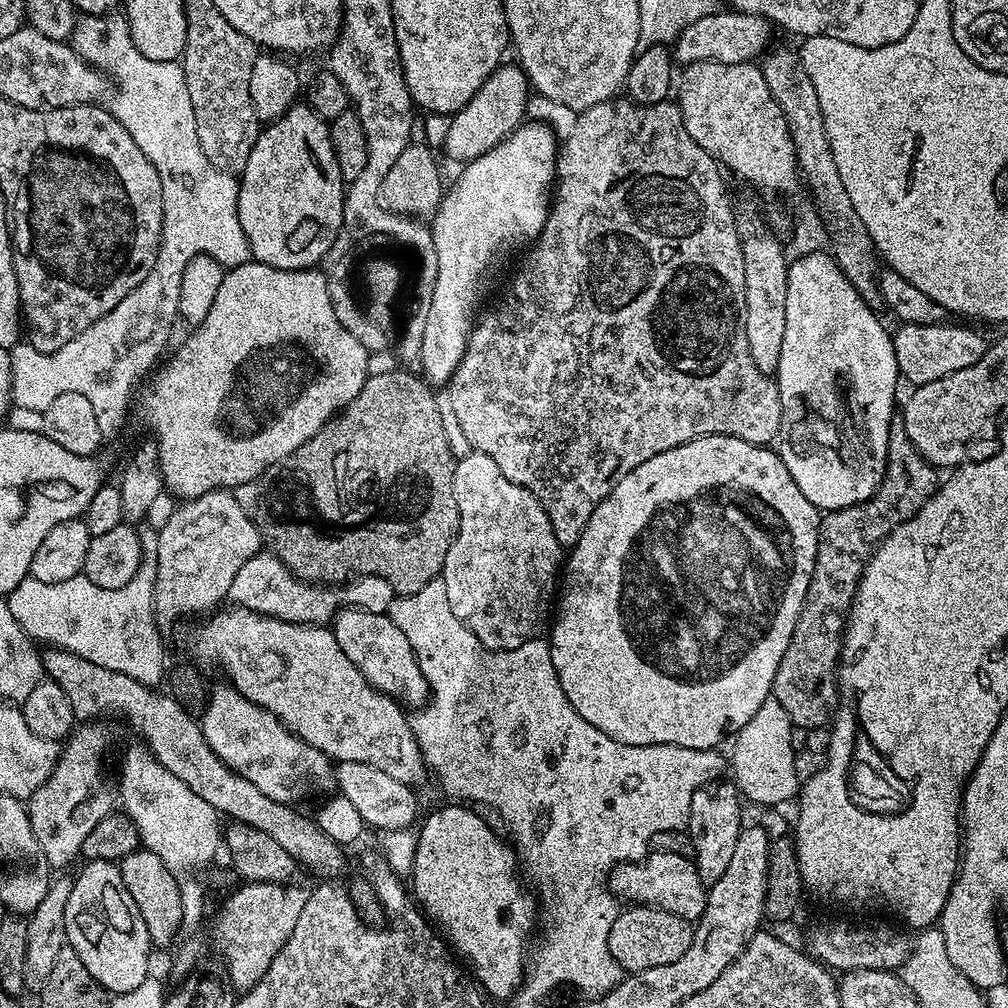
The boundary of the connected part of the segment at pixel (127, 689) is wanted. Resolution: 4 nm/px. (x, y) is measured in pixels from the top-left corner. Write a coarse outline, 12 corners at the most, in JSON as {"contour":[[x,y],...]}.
{"contour":[[66,649],[41,651],[77,721],[121,716],[217,813],[320,878],[345,849],[210,750],[171,695]]}

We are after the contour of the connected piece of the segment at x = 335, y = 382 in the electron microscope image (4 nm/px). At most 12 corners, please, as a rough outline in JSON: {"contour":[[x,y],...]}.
{"contour":[[227,269],[138,408],[165,489],[259,481],[358,398],[328,276]]}

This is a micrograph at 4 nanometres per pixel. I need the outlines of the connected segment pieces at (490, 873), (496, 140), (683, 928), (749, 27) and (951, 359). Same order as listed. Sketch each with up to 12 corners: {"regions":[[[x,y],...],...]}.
{"regions":[[[463,803],[418,831],[410,892],[493,1001],[538,904]],[[501,63],[451,117],[442,152],[477,160],[525,119],[528,75]],[[628,906],[610,926],[625,973],[678,962],[693,925],[661,908]],[[717,10],[690,22],[674,60],[746,64],[763,57],[774,25]],[[905,324],[892,341],[915,386],[966,370],[986,339],[960,324]]]}

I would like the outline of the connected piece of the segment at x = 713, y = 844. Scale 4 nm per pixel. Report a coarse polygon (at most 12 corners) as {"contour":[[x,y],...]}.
{"contour":[[740,789],[694,790],[686,835],[705,886],[722,878],[742,827]]}

